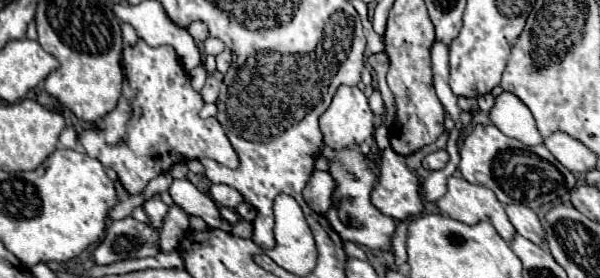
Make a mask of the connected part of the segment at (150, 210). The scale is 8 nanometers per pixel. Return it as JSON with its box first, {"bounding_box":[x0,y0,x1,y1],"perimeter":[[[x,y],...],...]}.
{"bounding_box":[133,196,169,230],"perimeter":[[[153,196],[143,206],[139,206],[139,208],[133,210],[133,218],[139,220],[139,222],[143,222],[143,224],[149,224],[155,230],[161,230],[163,218],[167,216],[167,212],[169,212],[169,206],[163,204],[159,200],[159,196]]]}

